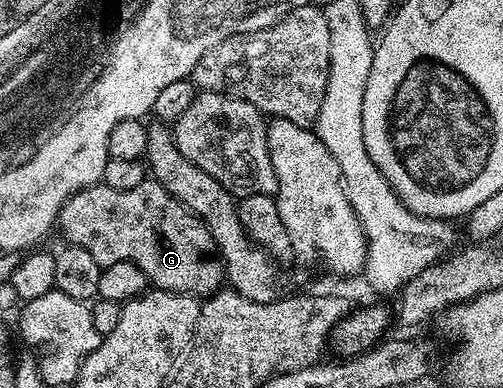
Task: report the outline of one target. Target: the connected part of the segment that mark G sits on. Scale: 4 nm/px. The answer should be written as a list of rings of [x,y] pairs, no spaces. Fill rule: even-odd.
[[[145,180],[138,183],[134,188],[129,190],[111,190],[106,184],[97,184],[95,186],[87,186],[85,190],[79,190],[72,199],[60,210],[58,219],[58,230],[65,234],[69,243],[84,246],[86,252],[90,252],[90,256],[94,256],[94,260],[101,268],[110,264],[118,264],[119,262],[129,262],[130,264],[138,264],[138,268],[142,268],[142,272],[148,277],[149,283],[153,287],[162,290],[172,290],[176,294],[190,294],[193,296],[207,296],[216,293],[225,285],[226,275],[224,273],[224,260],[218,256],[216,241],[210,236],[210,232],[206,228],[206,224],[202,224],[200,218],[195,218],[188,209],[179,202],[174,196],[170,196],[170,192],[166,192],[166,188],[162,188],[162,184],[158,184],[155,180]]]

